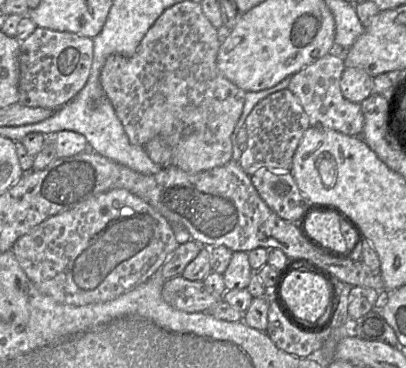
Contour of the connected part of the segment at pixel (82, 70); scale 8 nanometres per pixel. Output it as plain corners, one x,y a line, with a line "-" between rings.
36,27
34,32
20,43
19,51
19,101
32,108
56,110
72,100
86,84
93,62
93,39
66,31

